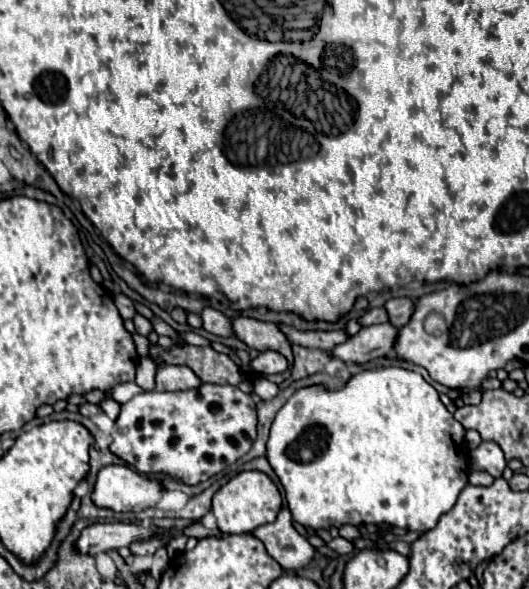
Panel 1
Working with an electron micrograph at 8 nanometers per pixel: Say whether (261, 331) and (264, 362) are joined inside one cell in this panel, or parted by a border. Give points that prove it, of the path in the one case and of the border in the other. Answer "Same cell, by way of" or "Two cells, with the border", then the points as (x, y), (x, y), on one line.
Two cells, with the border (260, 374), (282, 374), (289, 368), (289, 361), (280, 352), (277, 352), (276, 350), (267, 350), (261, 352)

